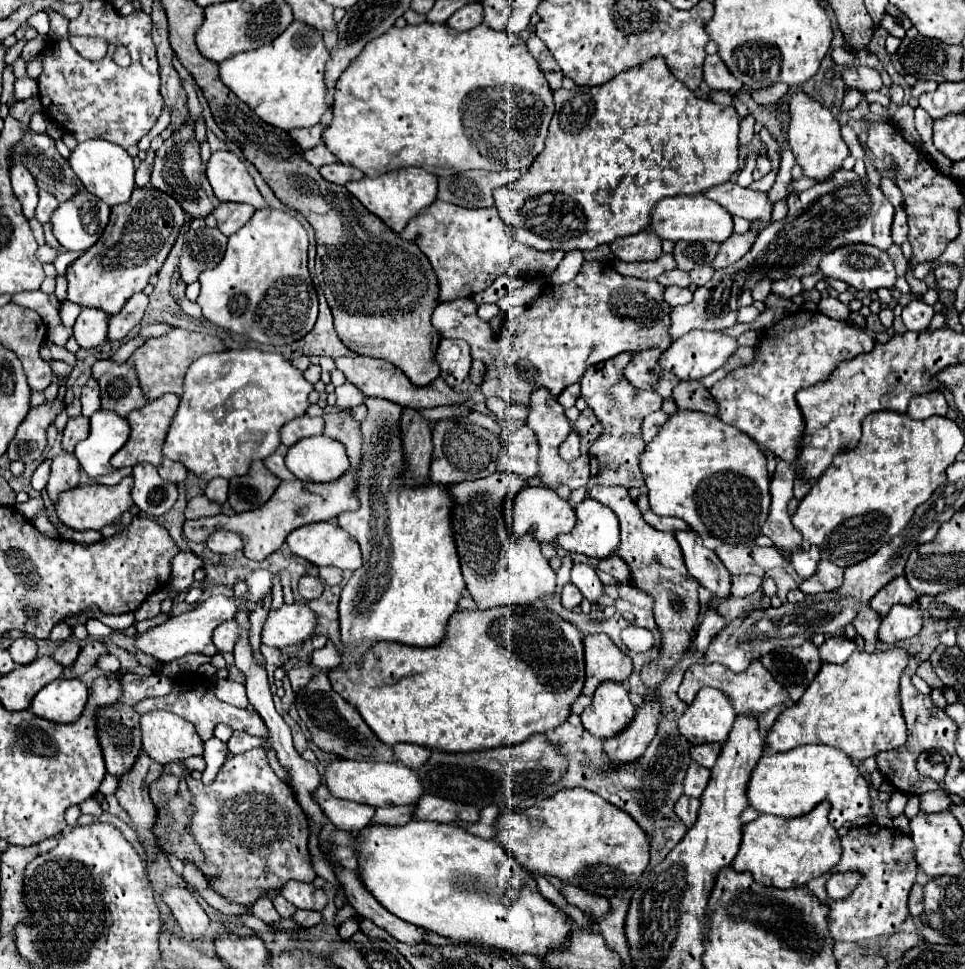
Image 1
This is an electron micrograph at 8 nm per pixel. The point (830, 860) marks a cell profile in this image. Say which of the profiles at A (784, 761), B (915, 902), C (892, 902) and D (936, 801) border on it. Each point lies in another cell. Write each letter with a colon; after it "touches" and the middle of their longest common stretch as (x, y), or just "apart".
A: touches (807, 813)
B: apart
C: touches (832, 866)
D: apart

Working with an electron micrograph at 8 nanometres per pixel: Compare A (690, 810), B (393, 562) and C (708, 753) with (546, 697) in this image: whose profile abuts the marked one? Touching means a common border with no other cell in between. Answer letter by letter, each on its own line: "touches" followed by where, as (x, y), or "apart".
A: apart
B: touches (418, 646)
C: apart

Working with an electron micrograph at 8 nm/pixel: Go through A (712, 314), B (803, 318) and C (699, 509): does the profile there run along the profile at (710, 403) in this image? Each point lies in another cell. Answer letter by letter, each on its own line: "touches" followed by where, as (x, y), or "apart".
A: apart
B: touches (717, 401)
C: touches (698, 410)

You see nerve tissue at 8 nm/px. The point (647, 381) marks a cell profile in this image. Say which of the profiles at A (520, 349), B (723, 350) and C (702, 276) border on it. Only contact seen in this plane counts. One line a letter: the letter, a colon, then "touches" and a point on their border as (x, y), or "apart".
A: touches (648, 349)
B: touches (665, 368)
C: apart

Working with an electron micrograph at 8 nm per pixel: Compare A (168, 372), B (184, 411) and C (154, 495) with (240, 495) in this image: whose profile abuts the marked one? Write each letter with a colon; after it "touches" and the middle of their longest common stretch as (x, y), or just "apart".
A: apart
B: touches (247, 471)
C: apart

